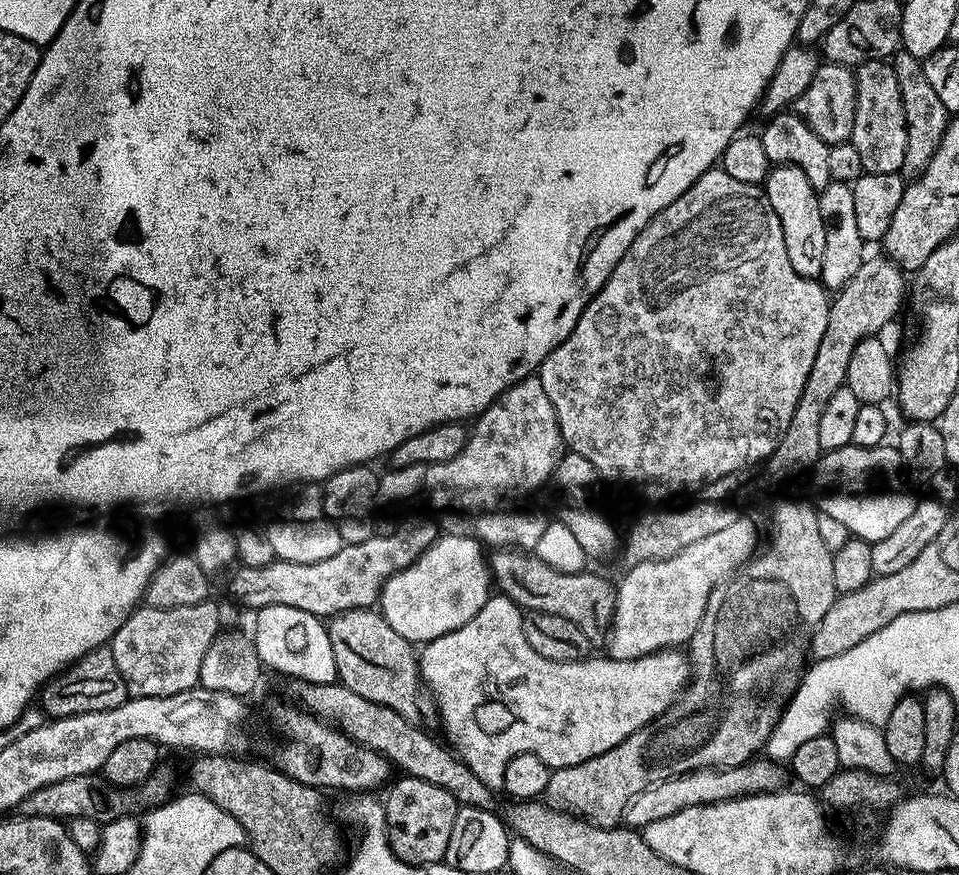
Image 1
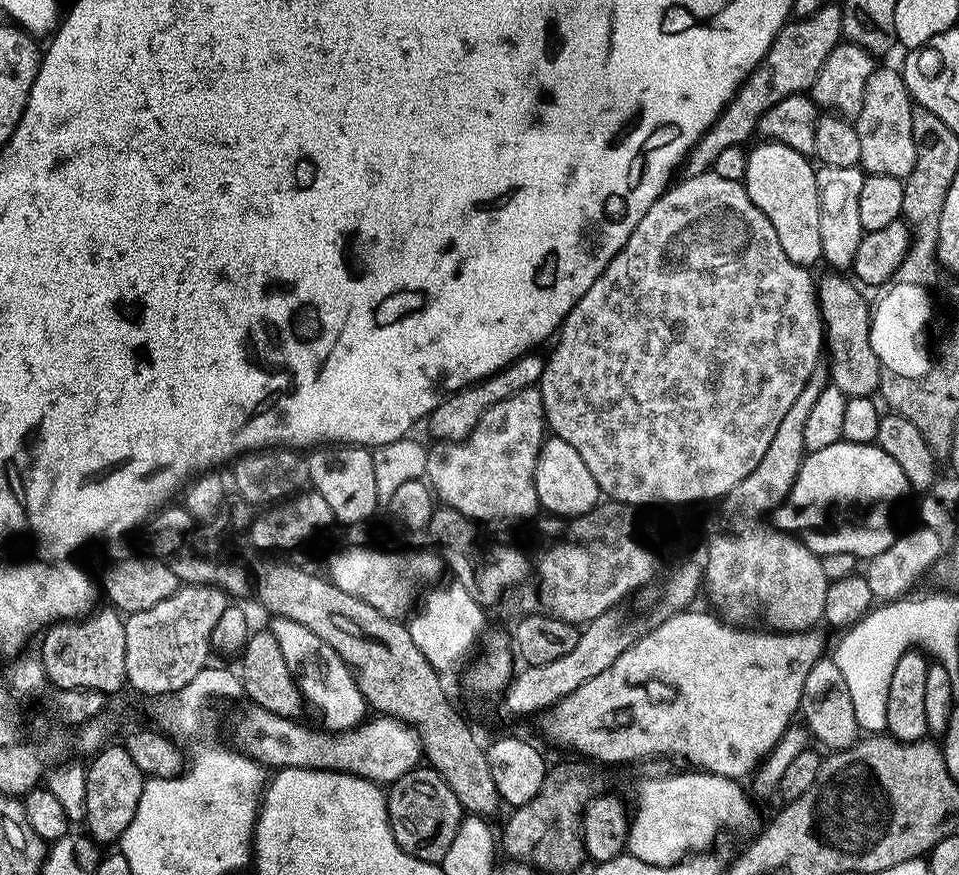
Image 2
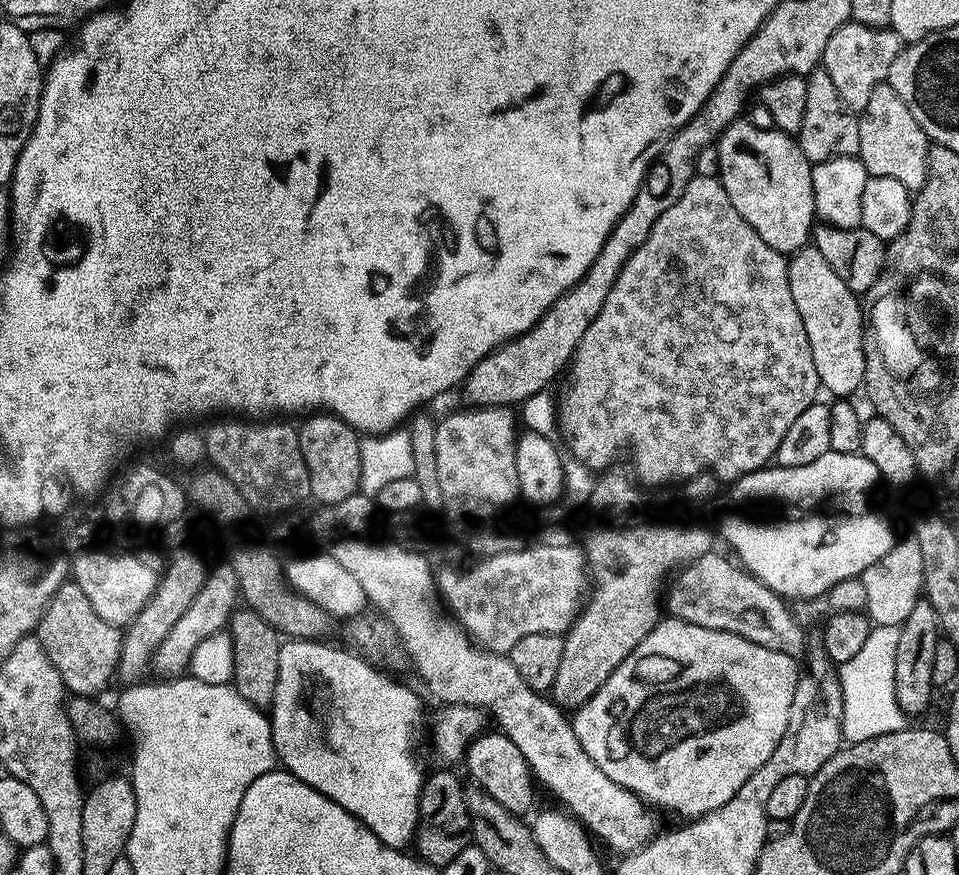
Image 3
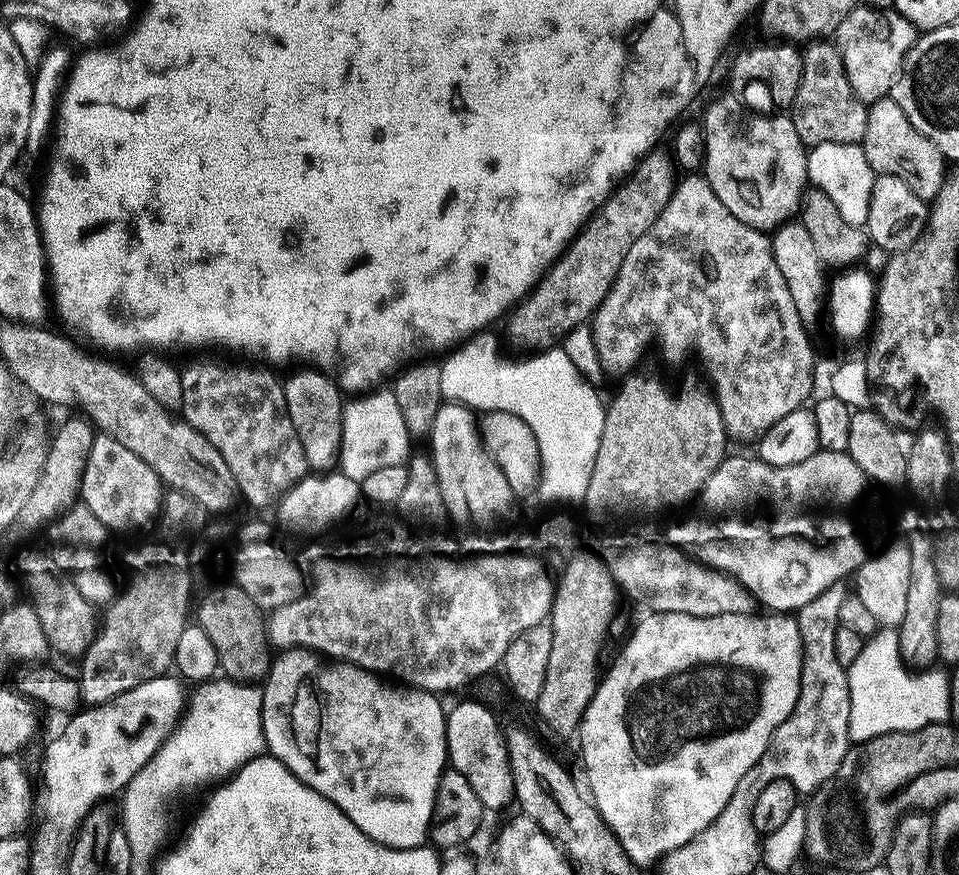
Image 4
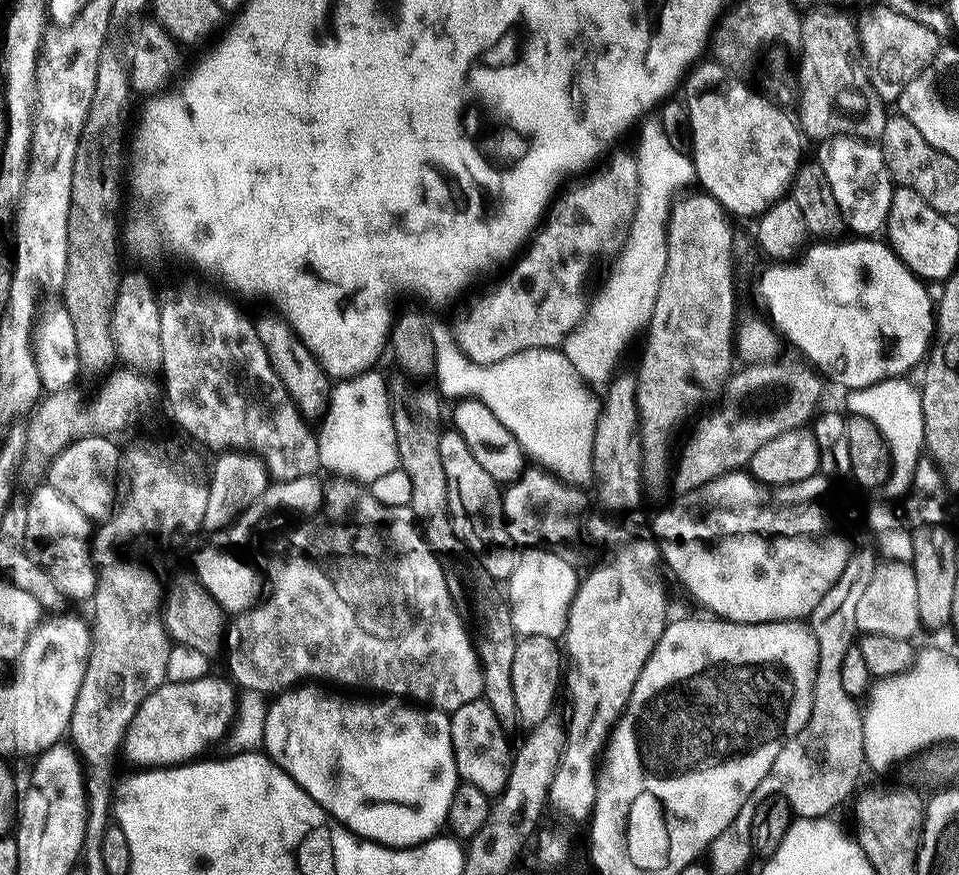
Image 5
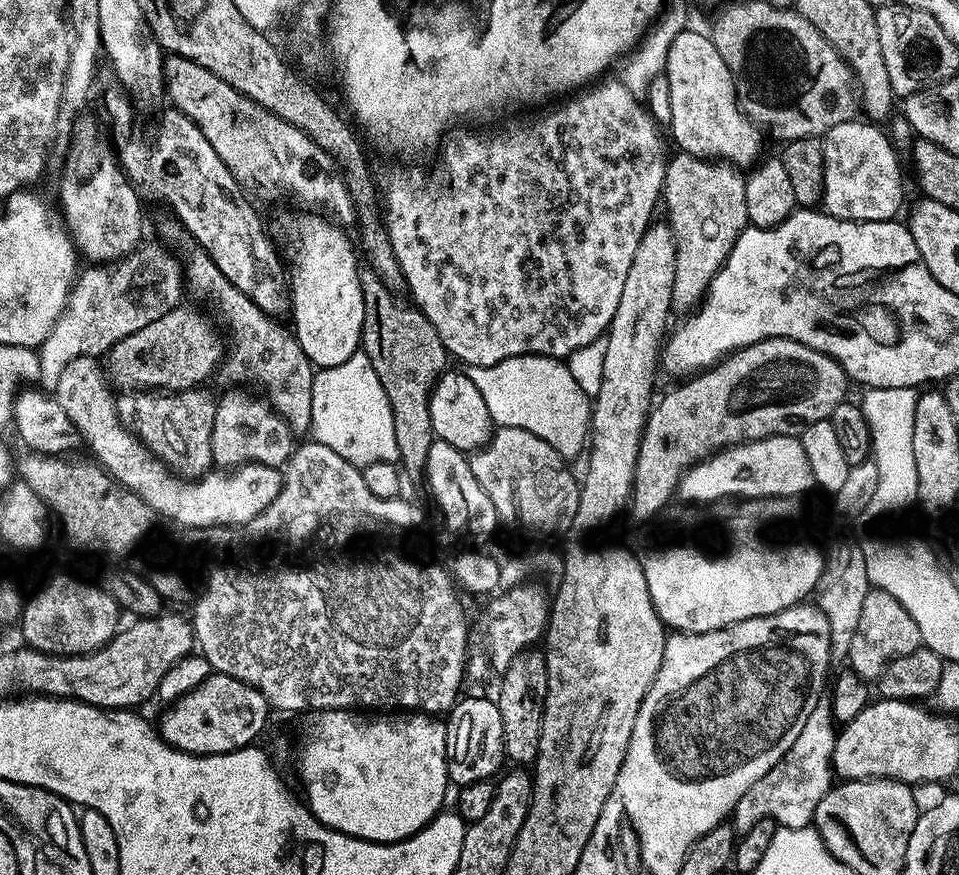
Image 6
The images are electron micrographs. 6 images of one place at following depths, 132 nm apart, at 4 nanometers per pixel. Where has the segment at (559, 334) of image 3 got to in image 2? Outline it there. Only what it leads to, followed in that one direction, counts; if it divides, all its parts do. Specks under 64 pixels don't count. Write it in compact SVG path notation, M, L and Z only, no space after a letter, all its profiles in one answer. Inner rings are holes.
M540 354L520 356L514 362L510 362L502 370L498 370L493 376L488 376L478 384L472 384L468 388L461 388L441 400L438 407L427 417L429 432L433 439L439 441L462 441L474 430L474 426L481 420L482 414L490 406L496 405L502 398L508 398L523 388L535 389L540 383L544 373L545 357Z

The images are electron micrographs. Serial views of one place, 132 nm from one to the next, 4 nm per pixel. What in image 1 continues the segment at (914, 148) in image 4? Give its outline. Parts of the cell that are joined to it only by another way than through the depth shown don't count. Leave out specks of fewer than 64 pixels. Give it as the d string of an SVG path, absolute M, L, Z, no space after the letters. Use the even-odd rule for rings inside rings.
M887 59L868 60L854 68L856 74L856 109L851 143L862 158L865 172L899 172L906 151L907 124L902 97L891 63Z

